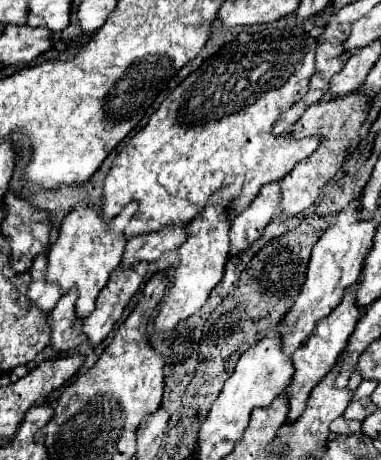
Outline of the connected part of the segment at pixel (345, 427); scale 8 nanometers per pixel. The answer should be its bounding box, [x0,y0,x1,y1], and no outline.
[331,416,361,434]

